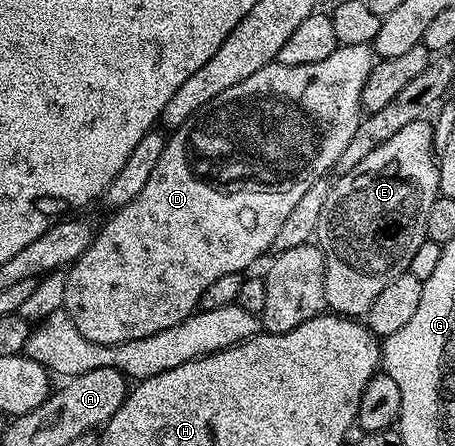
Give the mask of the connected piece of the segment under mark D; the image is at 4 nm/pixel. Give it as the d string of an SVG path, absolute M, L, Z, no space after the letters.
M340 45L338 49L333 51L333 55L329 55L329 59L321 59L321 63L305 63L301 67L289 67L272 63L261 67L261 71L249 75L249 79L241 79L241 83L237 83L234 87L229 87L229 91L221 91L221 95L217 95L217 99L213 99L213 103L205 103L205 107L201 107L201 111L197 111L197 115L193 115L188 119L180 129L174 130L167 137L167 146L165 151L161 151L161 160L157 162L157 167L153 167L153 175L149 175L149 180L145 182L145 187L137 195L137 199L133 199L133 203L125 203L125 207L114 210L110 214L111 218L104 223L96 232L95 240L91 246L85 251L85 255L81 255L75 260L74 265L66 270L67 282L65 283L65 295L63 308L67 310L67 314L73 319L73 323L77 323L77 331L81 331L81 335L85 335L85 339L89 339L93 343L105 343L106 345L120 345L129 339L145 339L145 335L157 335L157 331L165 331L165 327L173 327L173 323L181 323L181 319L185 319L190 313L199 309L199 300L201 295L205 295L205 287L209 287L209 283L213 283L221 275L233 275L234 273L243 273L247 268L262 255L266 249L270 250L274 246L277 239L277 231L281 231L281 226L285 224L285 218L293 212L293 207L305 196L305 191L309 191L309 187L313 187L313 183L324 180L328 176L327 172L335 169L335 164L341 158L341 151L345 151L345 147L349 143L349 139L353 139L353 131L357 131L361 120L361 87L365 87L365 79L369 75L369 71L374 67L376 58L373 56L371 45Z

